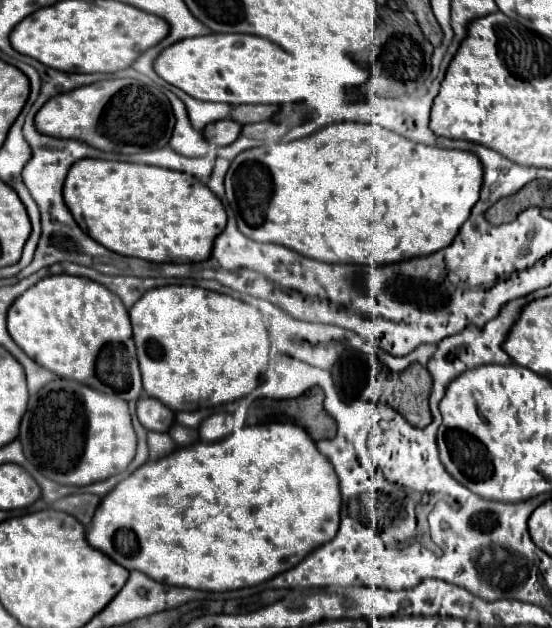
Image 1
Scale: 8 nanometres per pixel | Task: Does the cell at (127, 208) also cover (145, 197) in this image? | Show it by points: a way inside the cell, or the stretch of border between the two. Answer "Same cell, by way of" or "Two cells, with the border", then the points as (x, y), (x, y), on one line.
Same cell, by way of (134, 198)

